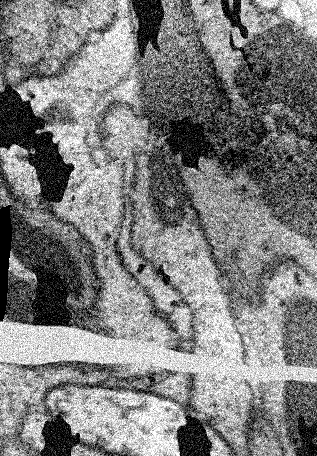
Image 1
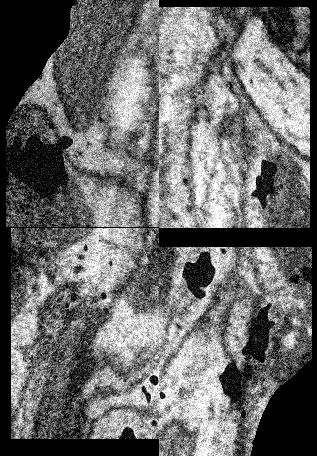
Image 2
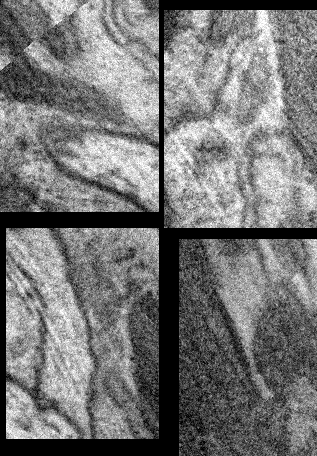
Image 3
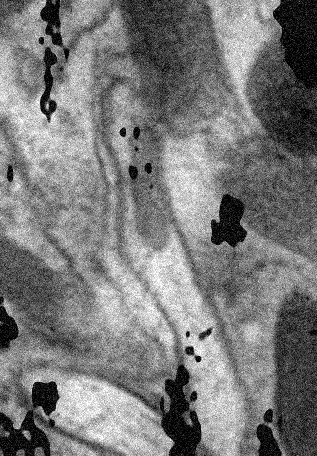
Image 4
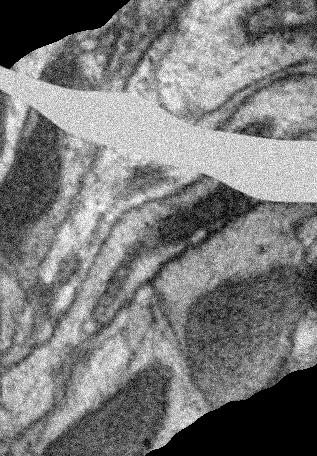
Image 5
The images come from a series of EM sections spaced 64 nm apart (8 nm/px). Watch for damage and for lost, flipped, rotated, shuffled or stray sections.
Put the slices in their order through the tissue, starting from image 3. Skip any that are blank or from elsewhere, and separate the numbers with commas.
3, 1, 4, 2, 5

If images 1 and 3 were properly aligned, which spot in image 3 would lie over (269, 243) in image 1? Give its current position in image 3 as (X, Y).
(121, 234)

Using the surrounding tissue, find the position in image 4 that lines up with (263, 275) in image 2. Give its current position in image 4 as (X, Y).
(51, 246)

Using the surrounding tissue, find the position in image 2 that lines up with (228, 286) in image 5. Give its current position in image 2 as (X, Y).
(81, 237)

